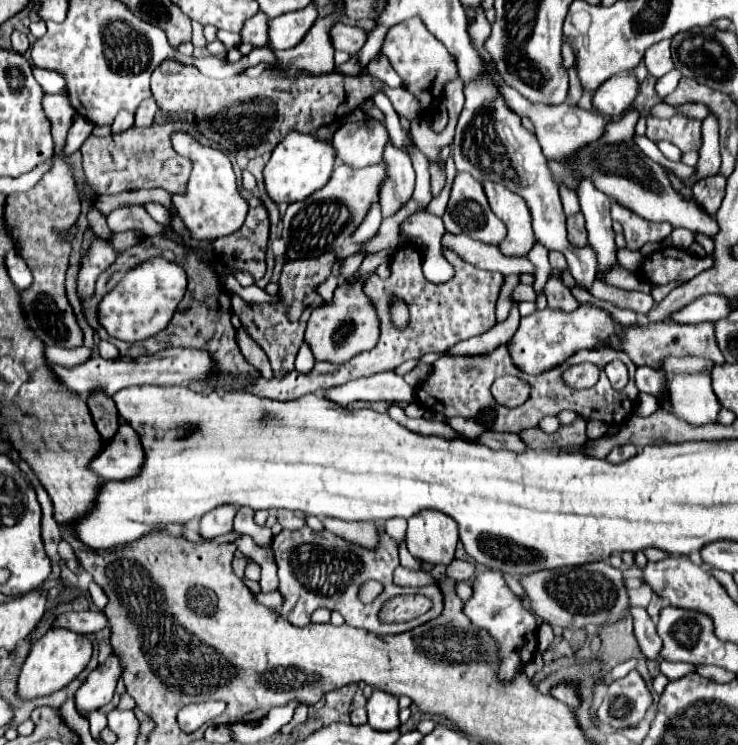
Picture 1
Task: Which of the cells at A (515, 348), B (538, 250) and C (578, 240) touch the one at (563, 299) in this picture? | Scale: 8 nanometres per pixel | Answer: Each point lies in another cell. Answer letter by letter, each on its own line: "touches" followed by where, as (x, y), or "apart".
A: touches (564, 311)
B: touches (545, 283)
C: apart

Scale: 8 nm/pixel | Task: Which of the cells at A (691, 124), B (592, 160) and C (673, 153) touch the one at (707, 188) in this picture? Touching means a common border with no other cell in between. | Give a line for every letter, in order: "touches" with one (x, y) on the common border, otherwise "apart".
A: apart
B: touches (701, 207)
C: apart

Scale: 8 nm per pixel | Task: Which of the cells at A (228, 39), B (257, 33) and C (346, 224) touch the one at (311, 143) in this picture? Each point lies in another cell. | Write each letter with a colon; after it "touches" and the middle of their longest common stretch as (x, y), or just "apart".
A: apart
B: apart
C: touches (317, 189)

